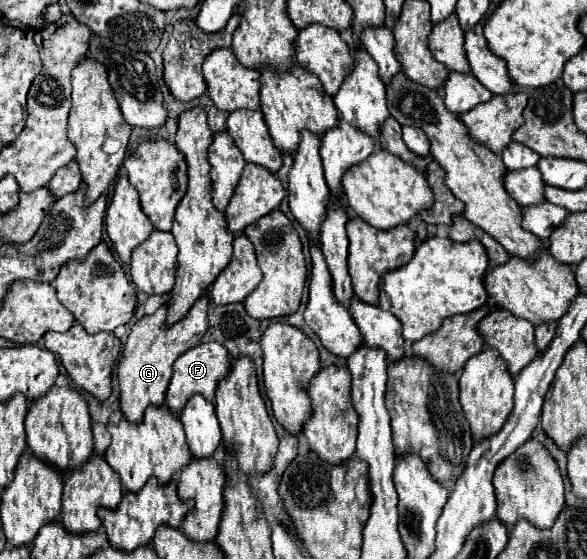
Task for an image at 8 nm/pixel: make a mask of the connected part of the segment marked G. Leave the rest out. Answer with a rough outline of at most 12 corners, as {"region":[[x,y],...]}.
{"region":[[208,294],[176,324],[142,316],[118,366],[130,422],[164,404],[172,364],[208,332]]}

